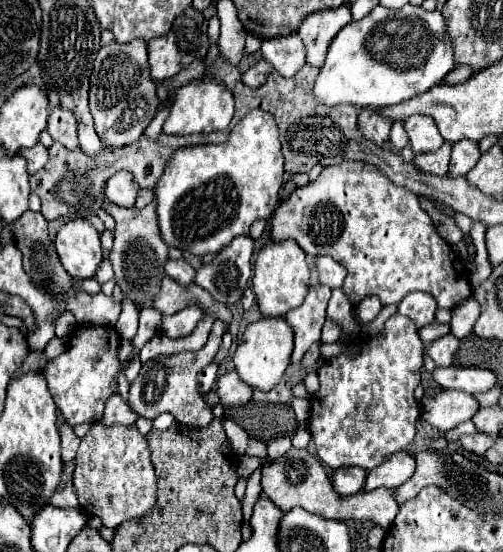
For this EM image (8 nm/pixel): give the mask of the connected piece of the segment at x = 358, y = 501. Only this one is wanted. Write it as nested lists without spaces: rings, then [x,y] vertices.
[[[291,448],[287,454],[283,454],[279,460],[269,462],[261,468],[261,488],[263,494],[281,510],[289,512],[295,506],[307,510],[309,514],[321,514],[329,520],[373,520],[381,528],[391,528],[395,520],[395,498],[389,490],[373,490],[373,492],[357,492],[353,496],[339,496],[325,472],[325,468],[319,464],[315,456],[311,456],[307,450]]]

